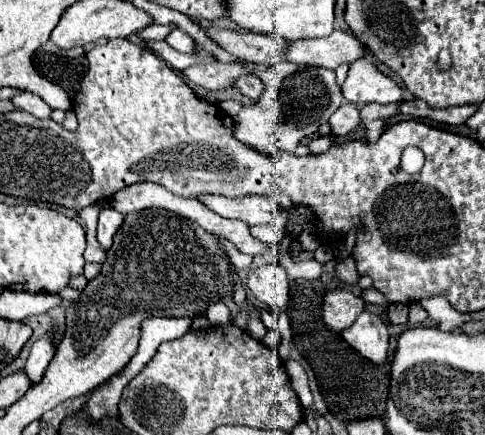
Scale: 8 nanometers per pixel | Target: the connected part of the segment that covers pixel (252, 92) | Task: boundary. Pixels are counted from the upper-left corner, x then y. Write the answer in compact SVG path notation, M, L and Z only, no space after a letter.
M255 76L237 78L237 80L235 80L235 88L237 88L243 96L247 96L247 98L251 98L251 100L257 100L257 98L263 94L263 84L261 84L261 80L255 78Z

